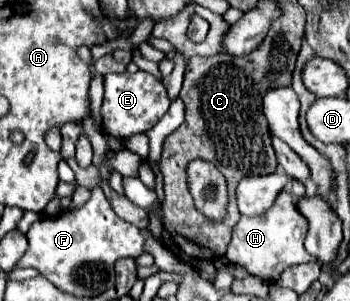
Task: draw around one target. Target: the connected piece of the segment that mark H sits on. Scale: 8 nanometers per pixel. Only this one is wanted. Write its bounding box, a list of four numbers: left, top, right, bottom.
[229,190,315,280]

